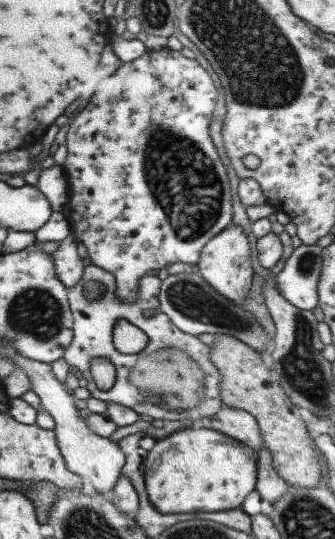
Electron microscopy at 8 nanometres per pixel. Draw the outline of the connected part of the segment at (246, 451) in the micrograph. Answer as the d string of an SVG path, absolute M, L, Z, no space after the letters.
M188 428L165 440L157 440L144 458L143 478L149 500L159 512L221 512L241 506L257 488L258 451L207 428Z

